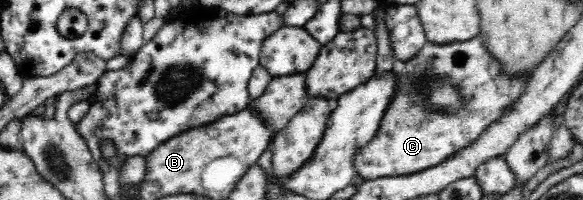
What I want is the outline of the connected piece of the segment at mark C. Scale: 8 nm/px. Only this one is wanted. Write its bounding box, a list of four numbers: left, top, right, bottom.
[354,35,528,182]

